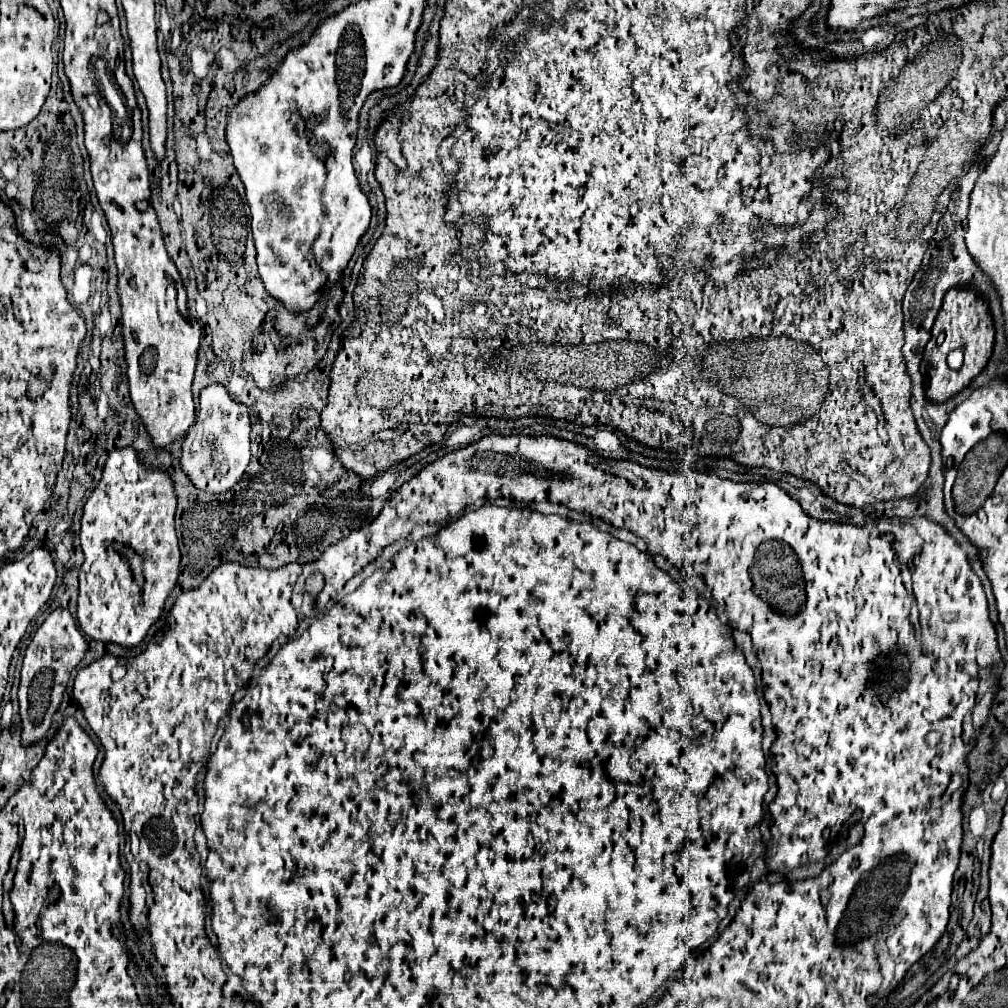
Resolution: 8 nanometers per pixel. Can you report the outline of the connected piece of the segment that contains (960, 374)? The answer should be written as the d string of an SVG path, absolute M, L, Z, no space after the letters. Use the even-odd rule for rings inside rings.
M967 286L965 290L949 290L935 318L931 340L925 346L921 370L927 376L927 392L929 392L927 398L935 402L945 402L947 398L963 390L989 362L993 352L993 342L995 342L995 326L993 326L993 318L989 314L989 304L985 302L985 298L979 292L975 292L975 288L971 286ZM953 350L963 352L963 364L957 370L953 370L947 364L947 356Z

